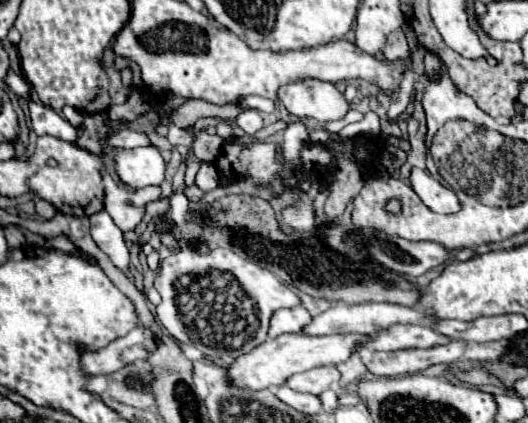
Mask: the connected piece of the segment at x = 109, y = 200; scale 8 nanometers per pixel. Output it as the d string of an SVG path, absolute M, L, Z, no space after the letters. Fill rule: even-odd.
M102 175L104 179L104 187L106 187L106 199L104 199L104 209L110 213L110 217L114 219L114 223L126 233L126 231L134 231L142 217L144 217L144 207L150 201L160 199L162 189L158 185L154 187L144 187L138 191L126 191L120 189L110 175Z

